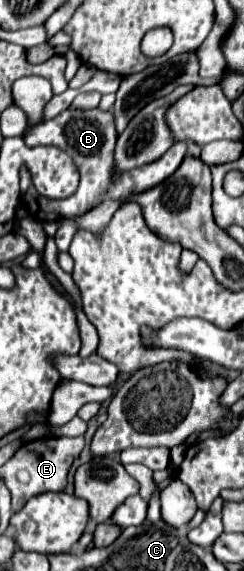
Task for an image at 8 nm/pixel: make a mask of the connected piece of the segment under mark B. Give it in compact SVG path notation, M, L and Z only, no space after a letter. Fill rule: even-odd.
M66 109L58 117L44 121L38 127L32 127L24 135L24 143L26 145L58 145L60 149L64 149L74 159L74 163L80 169L80 187L72 197L60 199L60 201L38 197L38 209L40 211L36 211L34 217L38 217L40 221L58 221L60 217L82 215L82 213L100 205L106 199L126 199L128 195L132 195L132 191L136 191L136 193L146 191L150 187L162 183L166 177L170 177L178 169L182 159L186 157L186 143L176 143L176 145L170 147L170 151L166 151L154 163L142 165L136 171L128 171L128 173L124 173L122 179L112 183L114 145L116 145L114 117L112 117L112 113L106 113L106 111L100 111L100 109L92 109L92 111Z

